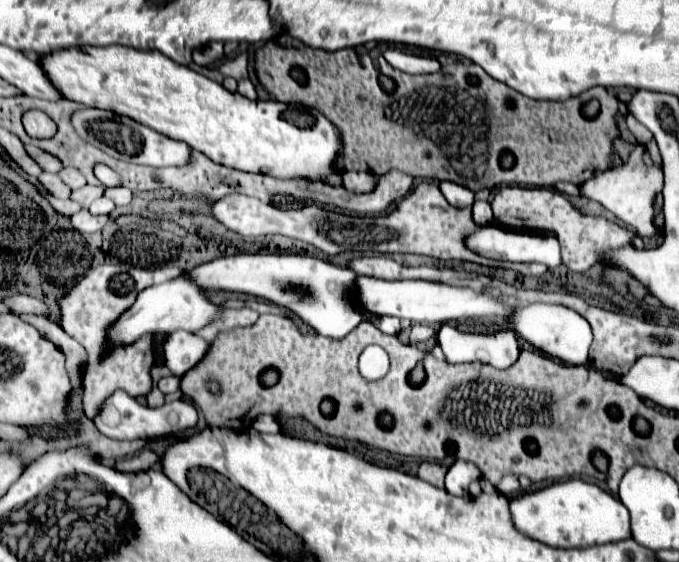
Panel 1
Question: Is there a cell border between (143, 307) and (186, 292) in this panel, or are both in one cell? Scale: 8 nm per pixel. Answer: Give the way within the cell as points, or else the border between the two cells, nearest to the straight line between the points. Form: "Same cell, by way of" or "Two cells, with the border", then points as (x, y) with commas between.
Same cell, by way of (164, 301)

